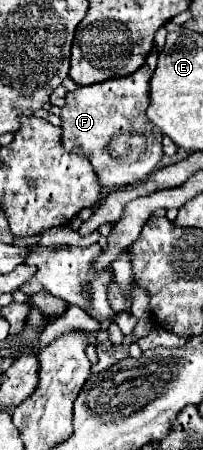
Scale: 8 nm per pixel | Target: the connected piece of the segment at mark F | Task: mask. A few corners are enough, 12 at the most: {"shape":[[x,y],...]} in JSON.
{"shape":[[157,52],[137,74],[79,86],[63,142],[101,186],[143,180],[163,158],[147,118]]}

